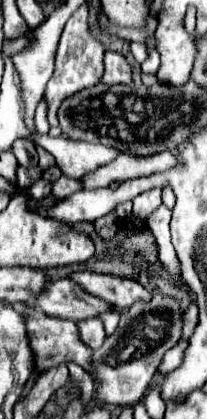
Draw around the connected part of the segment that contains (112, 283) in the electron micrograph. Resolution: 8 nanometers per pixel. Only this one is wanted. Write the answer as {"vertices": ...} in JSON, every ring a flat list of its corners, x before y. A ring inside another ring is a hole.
{"vertices":[[75,271,69,275,69,279,75,285,81,285,81,289,85,289,87,293,101,297,103,301,109,301,119,309,127,309,137,299,149,301,149,291,135,279,103,275,93,271]]}

